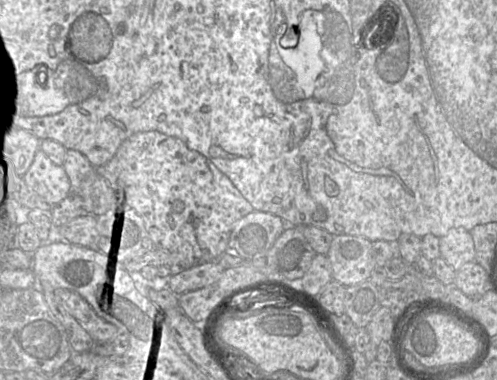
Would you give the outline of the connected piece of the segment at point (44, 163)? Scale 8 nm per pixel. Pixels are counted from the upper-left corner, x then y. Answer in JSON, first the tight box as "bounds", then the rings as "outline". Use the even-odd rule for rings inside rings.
{"bounds":[24,142,71,205],"outline":[[[43,142],[31,166],[24,174],[27,185],[48,204],[55,205],[71,190],[70,180],[63,165],[56,164]]]}

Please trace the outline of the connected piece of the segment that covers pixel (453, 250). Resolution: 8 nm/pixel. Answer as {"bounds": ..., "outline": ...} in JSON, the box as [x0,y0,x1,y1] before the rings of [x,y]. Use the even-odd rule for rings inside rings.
{"bounds":[439,229,475,271],"outline":[[[451,229],[439,238],[440,257],[458,271],[463,265],[475,261],[472,236],[465,229]]]}

